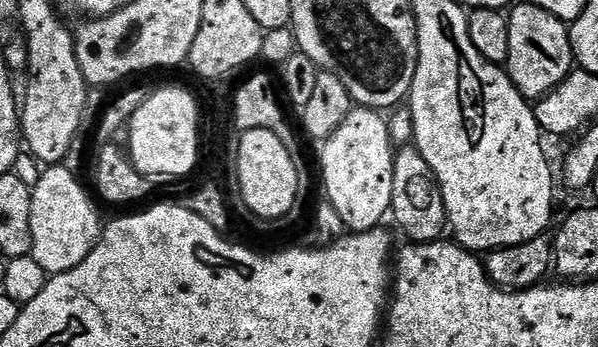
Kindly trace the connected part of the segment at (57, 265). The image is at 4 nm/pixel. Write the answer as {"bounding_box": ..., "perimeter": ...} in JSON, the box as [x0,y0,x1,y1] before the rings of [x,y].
{"bounding_box":[31,164,101,276],"perimeter":[[[55,164],[34,183],[31,191],[31,254],[54,276],[69,272],[89,256],[101,237],[99,210],[75,179],[76,171],[63,164]]]}

